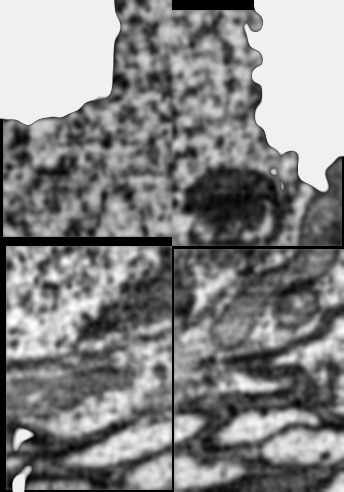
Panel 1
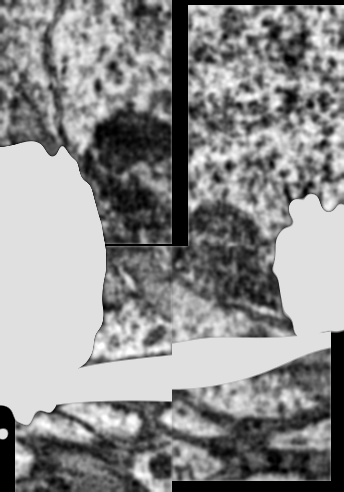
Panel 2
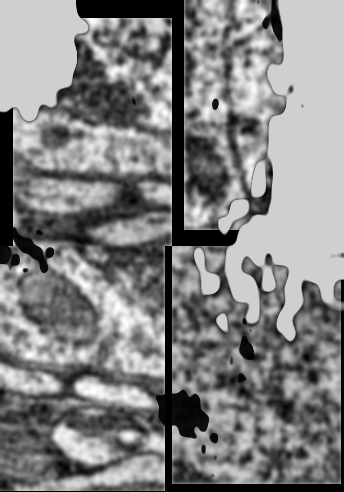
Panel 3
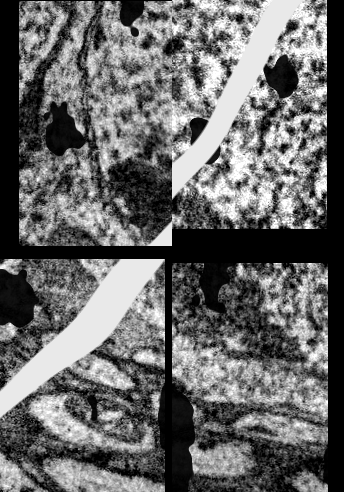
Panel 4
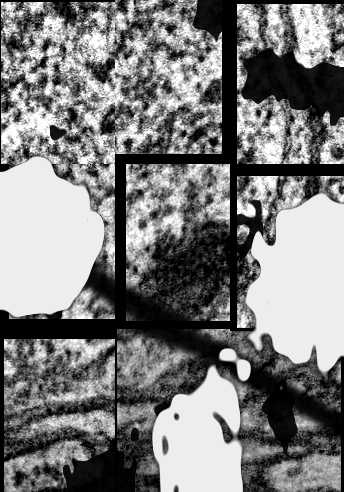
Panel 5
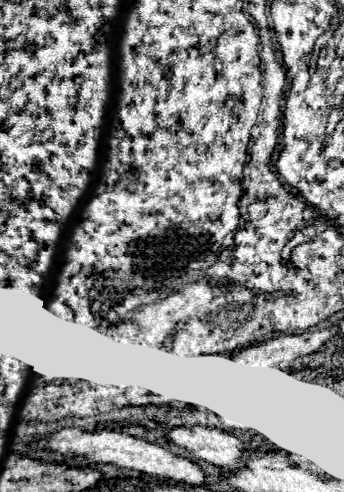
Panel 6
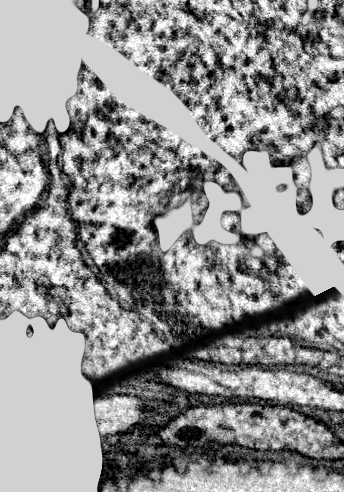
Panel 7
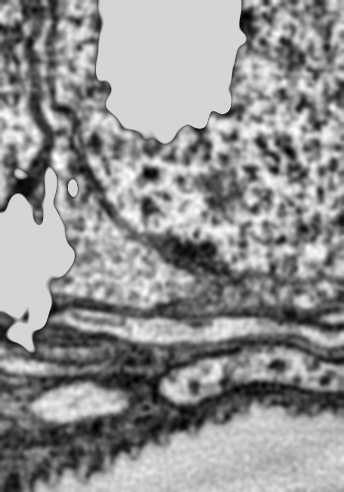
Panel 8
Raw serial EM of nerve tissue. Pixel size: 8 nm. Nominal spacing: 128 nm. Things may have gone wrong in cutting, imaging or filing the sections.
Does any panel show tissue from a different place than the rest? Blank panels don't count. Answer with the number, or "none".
none

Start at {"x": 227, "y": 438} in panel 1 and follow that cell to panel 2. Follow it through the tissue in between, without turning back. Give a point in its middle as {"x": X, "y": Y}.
{"x": 106, "y": 419}

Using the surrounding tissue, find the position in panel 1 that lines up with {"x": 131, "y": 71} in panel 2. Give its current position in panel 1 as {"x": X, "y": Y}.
{"x": 230, "y": 129}

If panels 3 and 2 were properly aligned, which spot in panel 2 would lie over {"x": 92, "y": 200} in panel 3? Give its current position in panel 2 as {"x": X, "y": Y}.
{"x": 274, "y": 436}

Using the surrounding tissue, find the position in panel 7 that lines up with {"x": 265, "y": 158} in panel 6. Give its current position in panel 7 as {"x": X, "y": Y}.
{"x": 47, "y": 178}

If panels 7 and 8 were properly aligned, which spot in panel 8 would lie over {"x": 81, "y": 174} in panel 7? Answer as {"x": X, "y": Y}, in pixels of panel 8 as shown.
{"x": 76, "y": 114}

